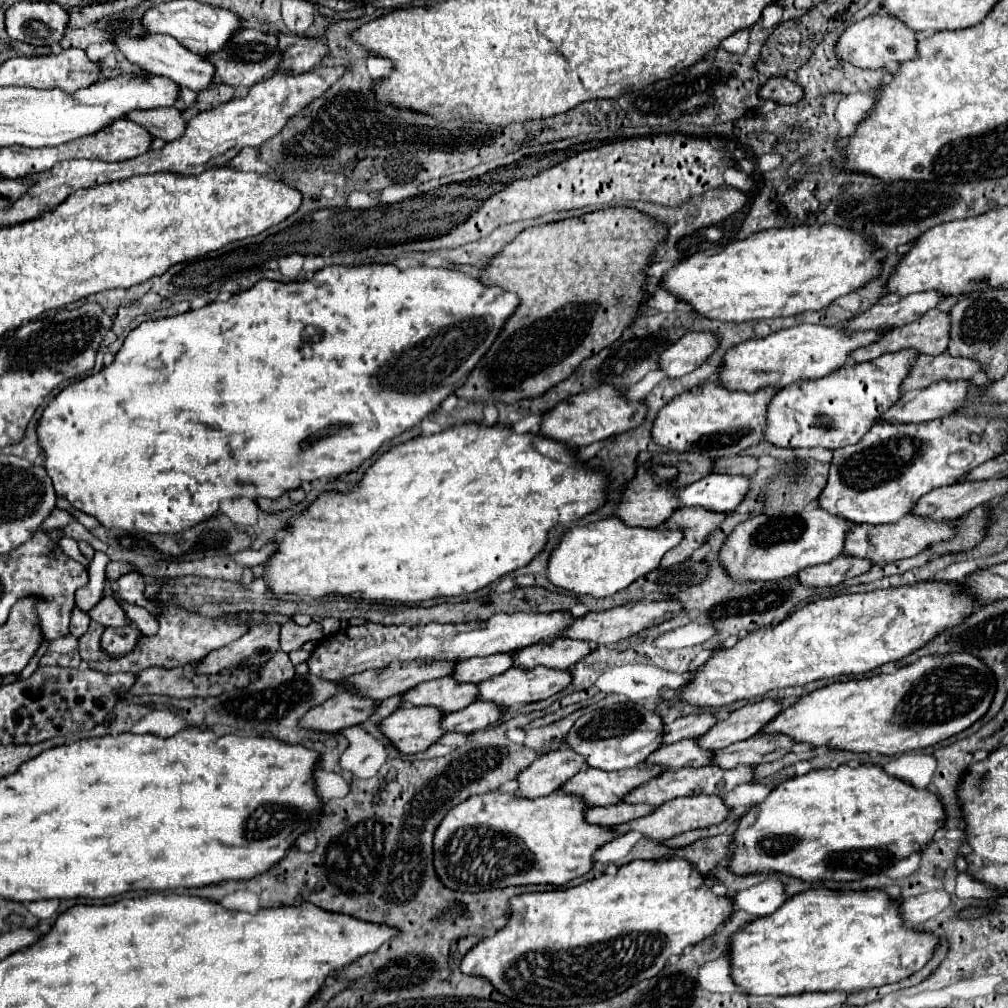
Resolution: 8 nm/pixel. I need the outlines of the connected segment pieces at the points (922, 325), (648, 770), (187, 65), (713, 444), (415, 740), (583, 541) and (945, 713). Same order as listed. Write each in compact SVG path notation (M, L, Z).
M937 308L923 314L919 320L905 324L903 328L893 328L873 346L859 348L851 354L849 362L869 362L887 352L897 352L901 348L915 348L921 354L941 354L949 344L951 316Z
M635 766L631 770L617 770L617 772L605 772L587 768L575 774L567 784L561 788L571 794L579 794L585 798L589 806L609 806L621 802L629 790L635 790L635 786L643 786L643 782L649 782L651 778L659 778L663 774L663 766Z
M131 26L121 28L119 32L113 32L117 48L125 54L127 60L131 60L133 64L141 66L145 72L149 74L157 74L157 76L167 76L173 82L177 82L179 86L185 86L193 92L203 92L207 88L211 88L211 80L215 76L215 70L211 66L209 60L205 60L201 54L191 54L187 48L183 48L173 36L145 36L145 38L137 38L133 34Z
M707 380L701 386L679 394L679 398L659 410L651 430L653 440L675 452L695 452L709 458L735 456L763 440L767 406L771 404L771 398L775 398L777 390L779 388L743 394L743 390L723 390L723 386L715 386L715 382Z
M401 706L381 722L381 730L403 754L415 754L437 744L439 738L447 734L447 730L443 730L443 716L445 714L441 710L435 710L433 706Z
M607 518L587 526L575 526L565 532L561 544L549 558L547 578L573 594L591 594L595 598L613 596L641 576L659 568L661 558L683 540L681 530L627 526L623 520Z
M955 652L943 656L925 656L917 662L895 670L893 674L875 674L861 680L833 682L803 696L795 706L783 710L775 720L771 720L763 732L787 734L797 742L809 742L813 746L831 746L839 750L853 752L879 752L879 754L901 754L911 750L921 750L939 744L985 716L995 696L995 678L985 662L979 662L973 654Z

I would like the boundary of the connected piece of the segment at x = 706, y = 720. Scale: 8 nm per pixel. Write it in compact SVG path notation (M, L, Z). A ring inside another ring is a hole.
M699 712L699 714L689 714L683 718L677 718L671 724L665 724L665 736L663 744L673 744L683 738L699 738L701 734L707 734L711 726L715 726L717 718L709 712Z

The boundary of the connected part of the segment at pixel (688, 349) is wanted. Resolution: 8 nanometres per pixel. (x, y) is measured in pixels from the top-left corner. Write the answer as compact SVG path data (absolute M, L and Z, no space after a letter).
M689 332L689 334L685 334L681 340L677 340L673 346L669 346L669 348L661 354L659 368L663 368L669 378L685 376L685 374L693 372L695 368L699 368L699 364L703 364L717 348L719 348L719 338L715 338L715 334L707 334L707 332Z

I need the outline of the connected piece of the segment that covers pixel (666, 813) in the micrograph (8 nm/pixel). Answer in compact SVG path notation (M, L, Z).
M701 794L701 796L685 796L685 798L675 798L671 802L665 802L663 806L659 806L653 814L645 816L645 818L639 818L639 820L633 820L633 822L627 822L627 824L621 824L621 826L615 826L615 830L619 834L625 834L625 832L641 832L645 834L647 838L655 840L655 842L663 842L671 836L677 836L681 832L687 832L687 830L695 830L695 828L707 828L707 826L713 826L713 824L721 824L727 816L729 816L731 808L725 806L723 798L721 796L707 796L707 794Z

